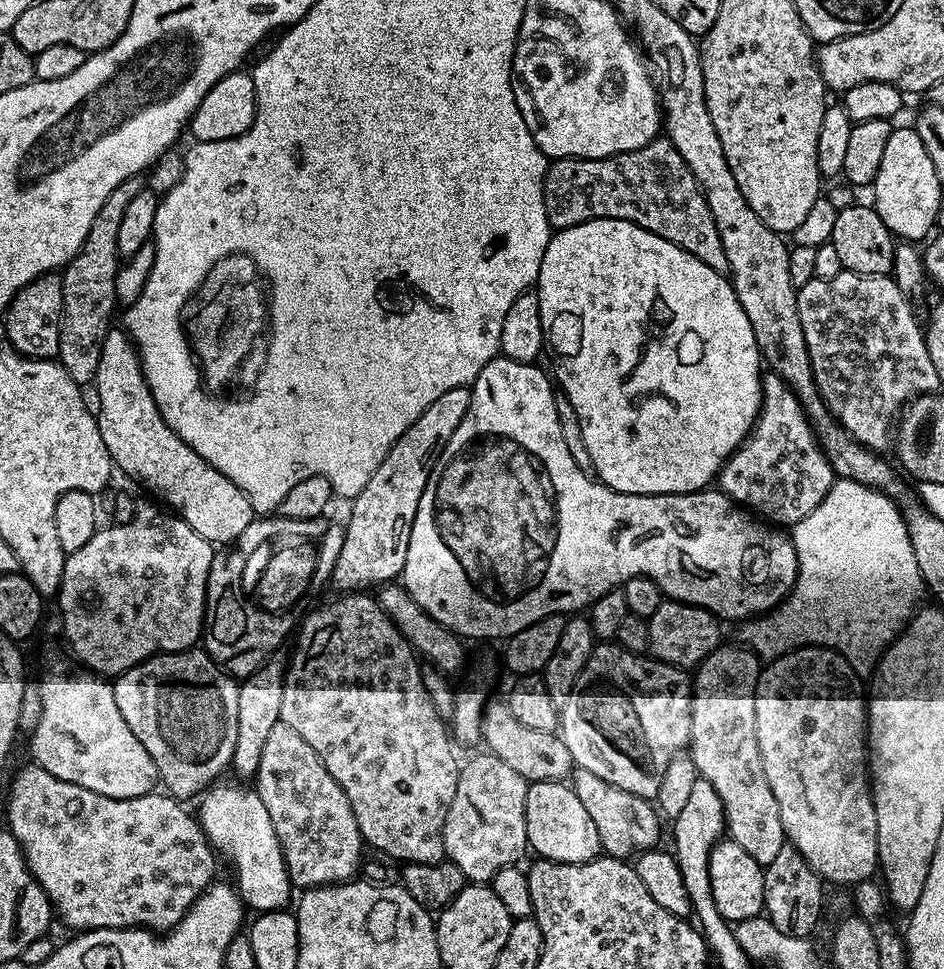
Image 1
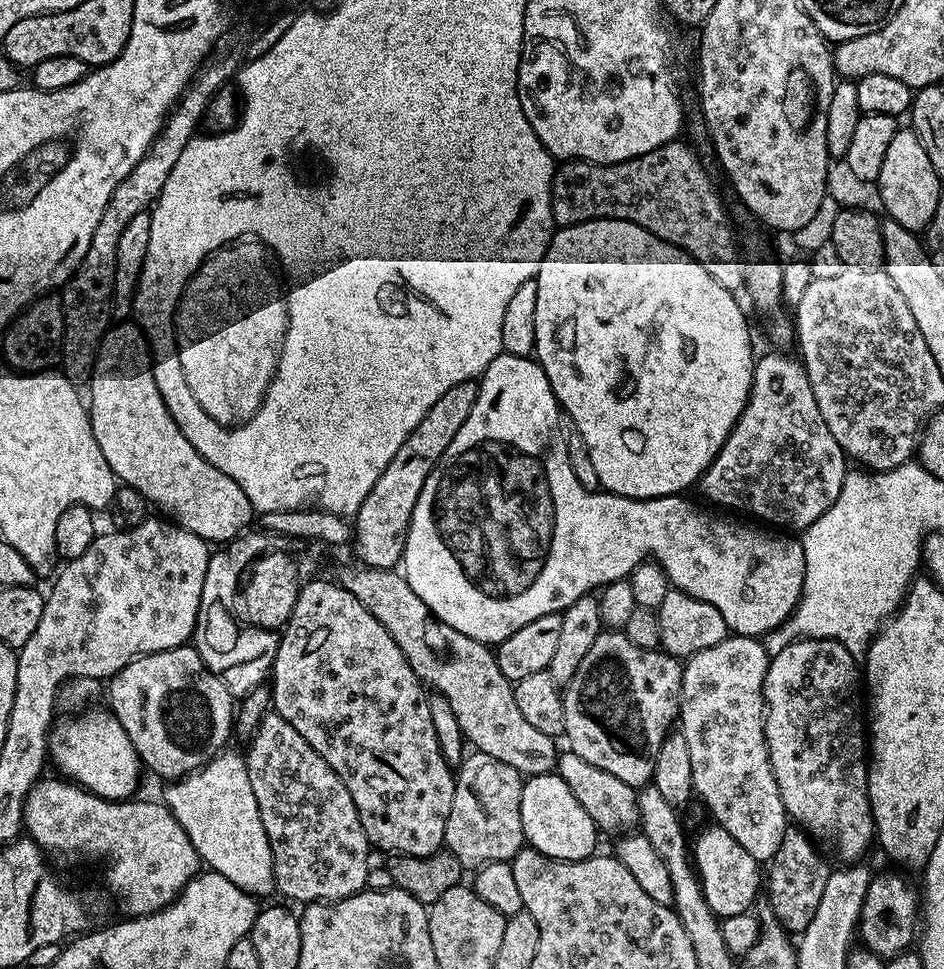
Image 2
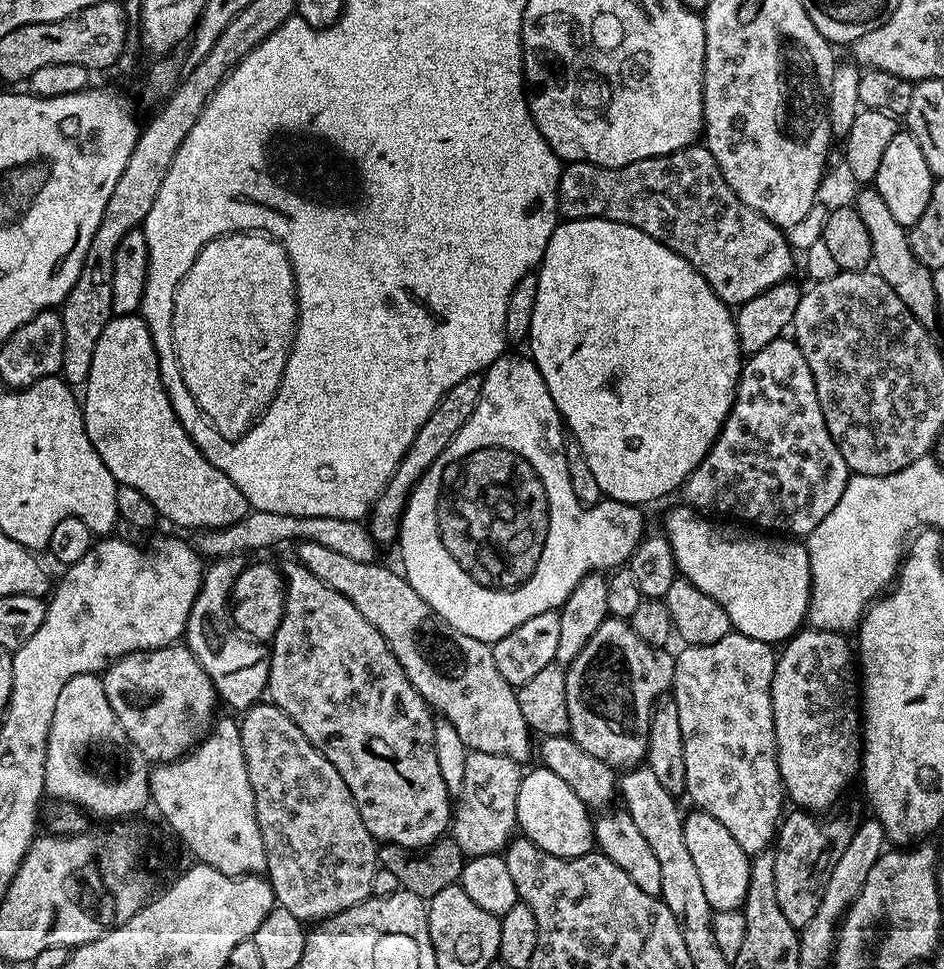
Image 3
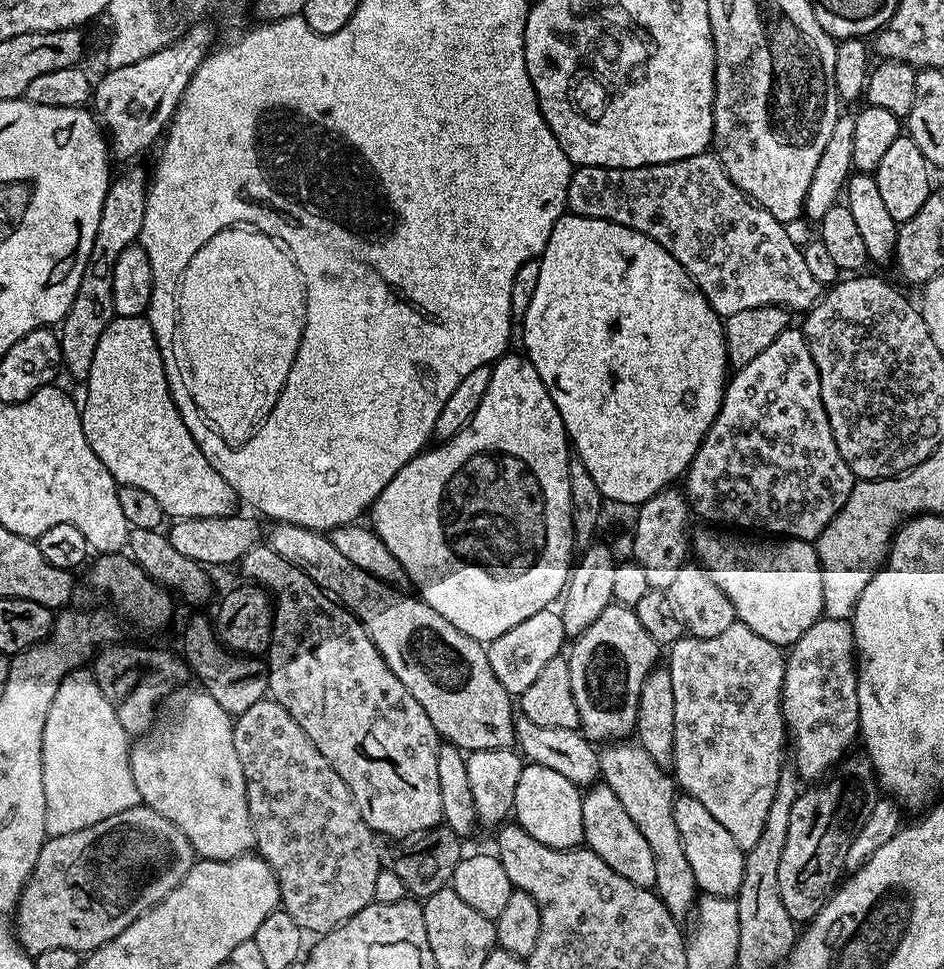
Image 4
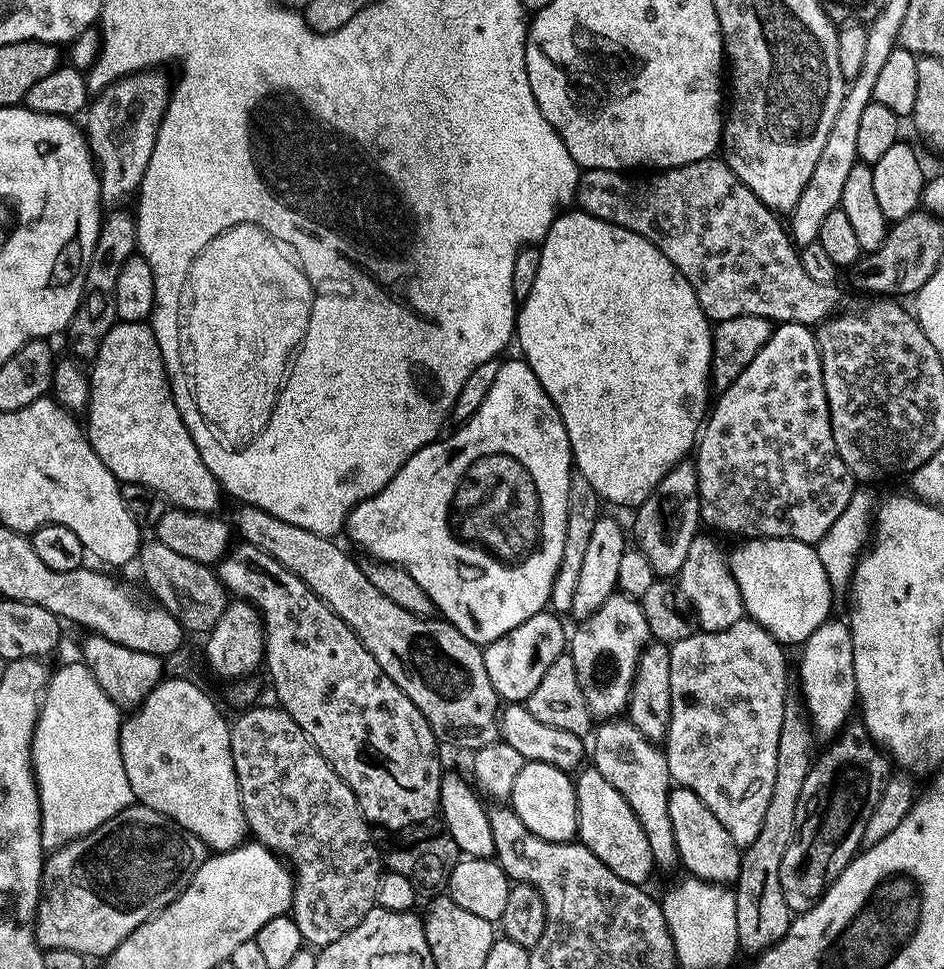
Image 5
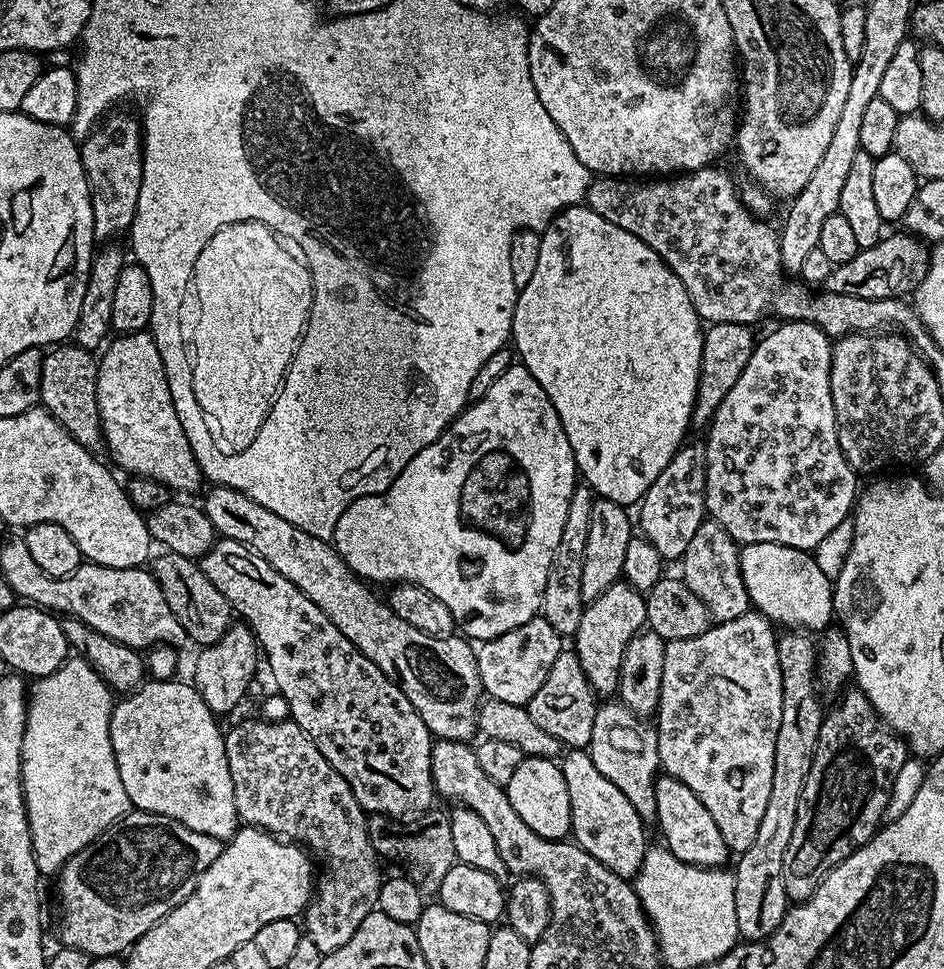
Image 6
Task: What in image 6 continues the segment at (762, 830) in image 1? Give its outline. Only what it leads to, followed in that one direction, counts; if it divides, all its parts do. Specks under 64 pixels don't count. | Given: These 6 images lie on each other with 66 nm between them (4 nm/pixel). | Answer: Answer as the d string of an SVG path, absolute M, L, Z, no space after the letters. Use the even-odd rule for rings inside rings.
M750 610L744 616L734 618L730 622L713 623L712 627L706 630L706 634L698 634L698 638L669 640L664 645L666 659L662 662L660 709L654 717L660 767L667 775L678 778L678 782L690 786L690 790L698 794L698 802L702 802L702 806L710 810L718 830L722 830L722 838L726 838L726 846L736 854L744 852L750 846L750 842L754 842L758 826L762 823L762 813L766 810L766 802L770 798L770 785L774 778L774 742L778 726L782 722L782 670L778 666L777 635L777 629L771 620L755 610Z

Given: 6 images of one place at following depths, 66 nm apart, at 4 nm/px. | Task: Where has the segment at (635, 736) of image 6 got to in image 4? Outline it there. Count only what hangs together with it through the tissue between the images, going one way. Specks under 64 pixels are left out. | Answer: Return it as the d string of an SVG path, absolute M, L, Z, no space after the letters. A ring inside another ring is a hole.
M612 742L608 749L600 752L600 774L603 783L622 802L626 814L638 826L642 838L650 845L654 854L654 891L660 900L677 918L691 913L698 903L698 889L694 882L694 870L690 870L690 862L686 859L686 850L682 846L682 838L678 834L678 825L674 823L674 806L678 795L677 785L673 777L662 769L646 754L646 750L638 742Z

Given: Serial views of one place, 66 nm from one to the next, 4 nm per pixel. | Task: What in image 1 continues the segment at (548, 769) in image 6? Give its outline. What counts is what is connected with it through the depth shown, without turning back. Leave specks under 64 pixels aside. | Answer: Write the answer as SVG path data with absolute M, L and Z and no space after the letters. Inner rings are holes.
M537 780L529 783L526 794L526 834L528 846L537 857L563 864L584 864L601 855L598 830L590 814L578 802L578 794L559 780Z

